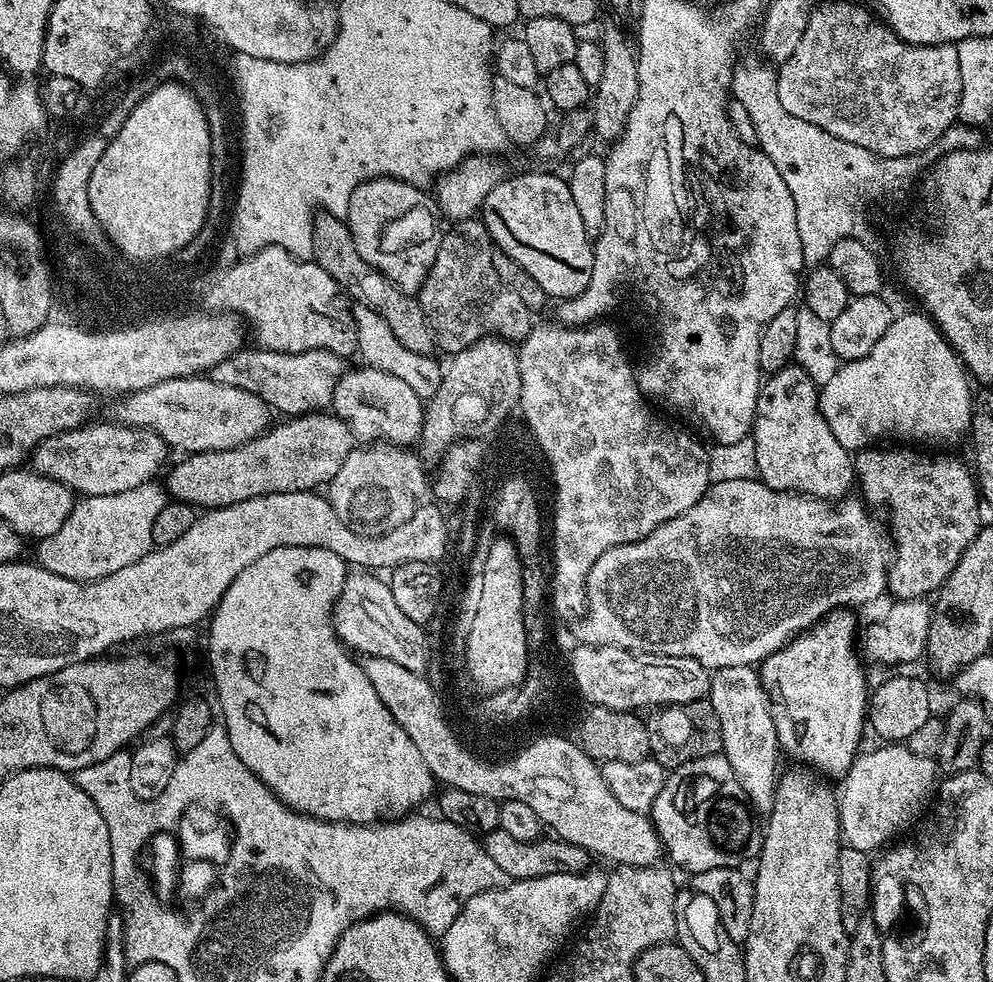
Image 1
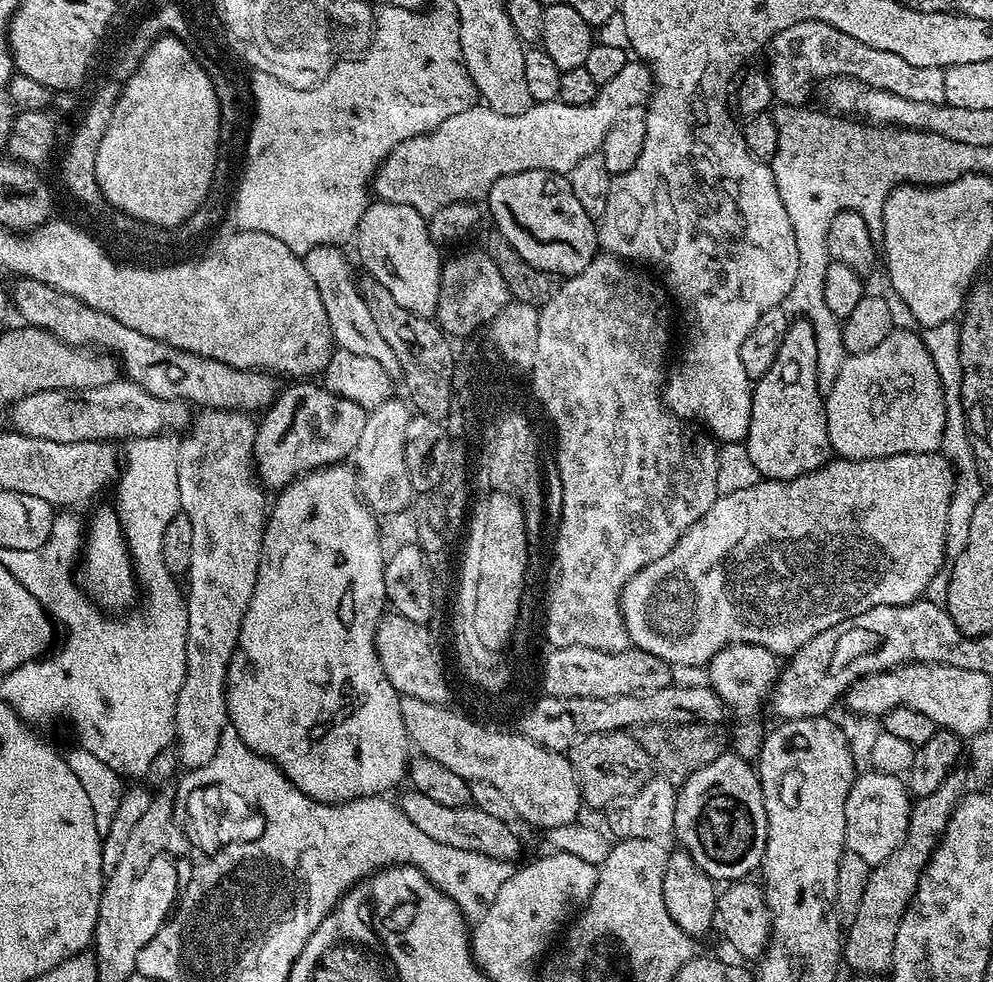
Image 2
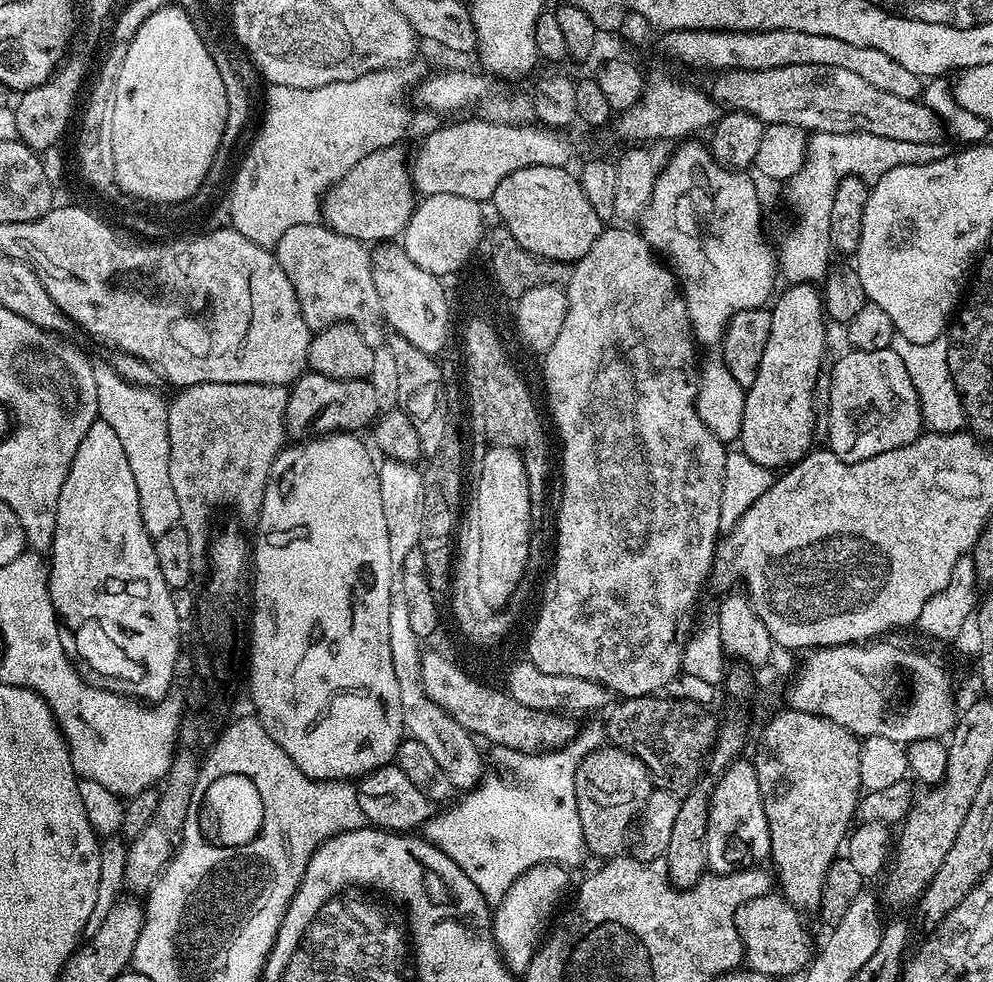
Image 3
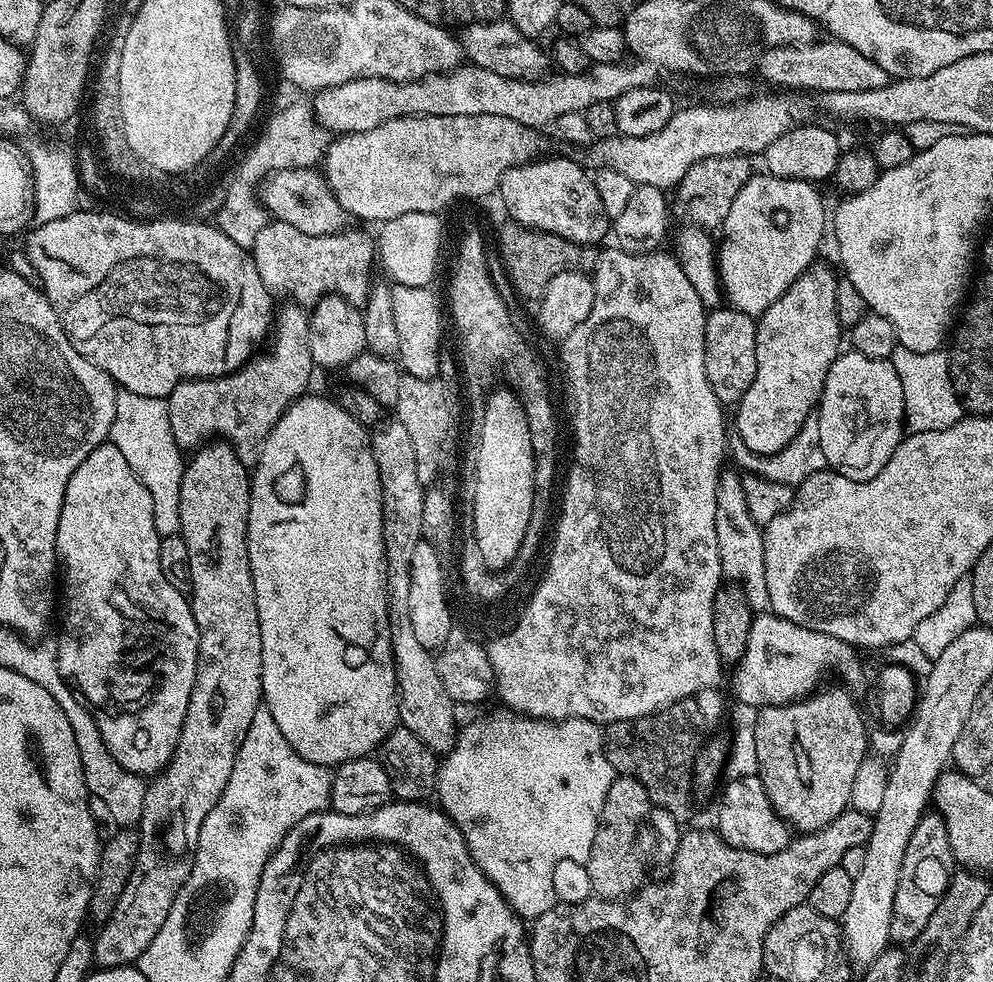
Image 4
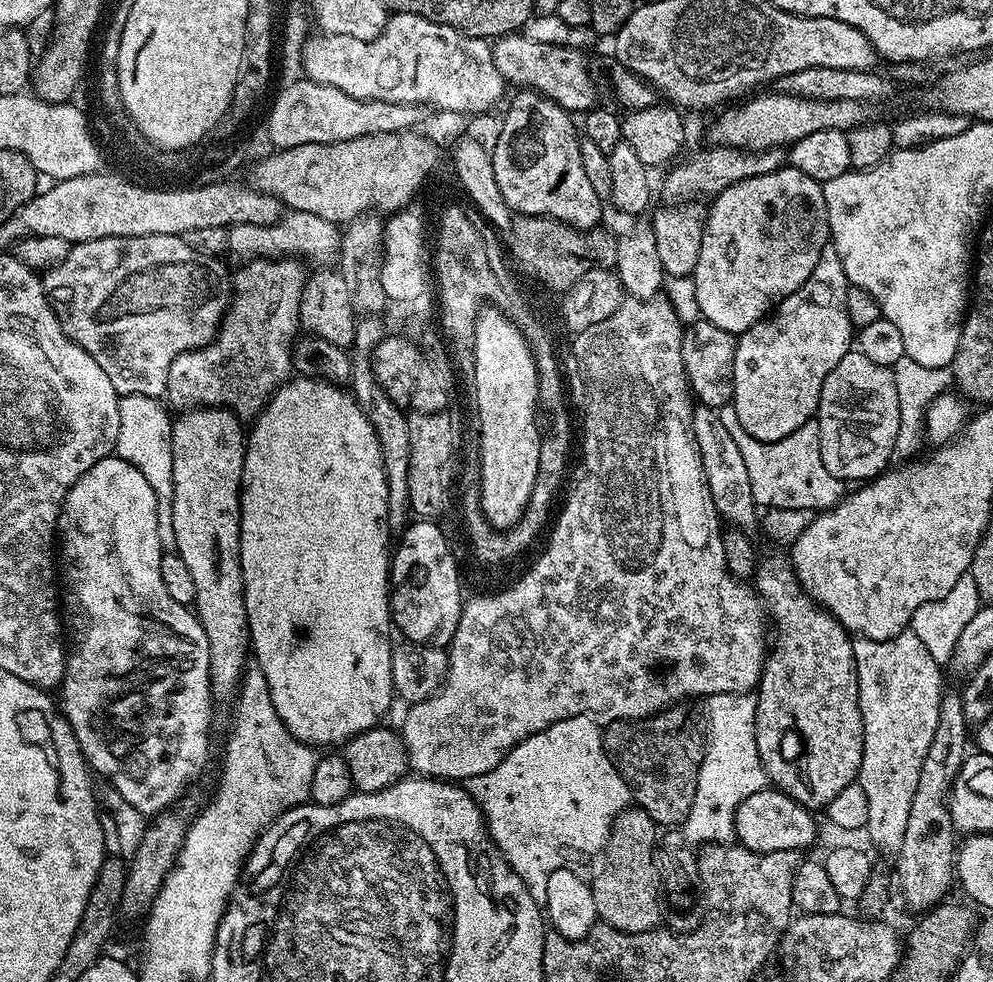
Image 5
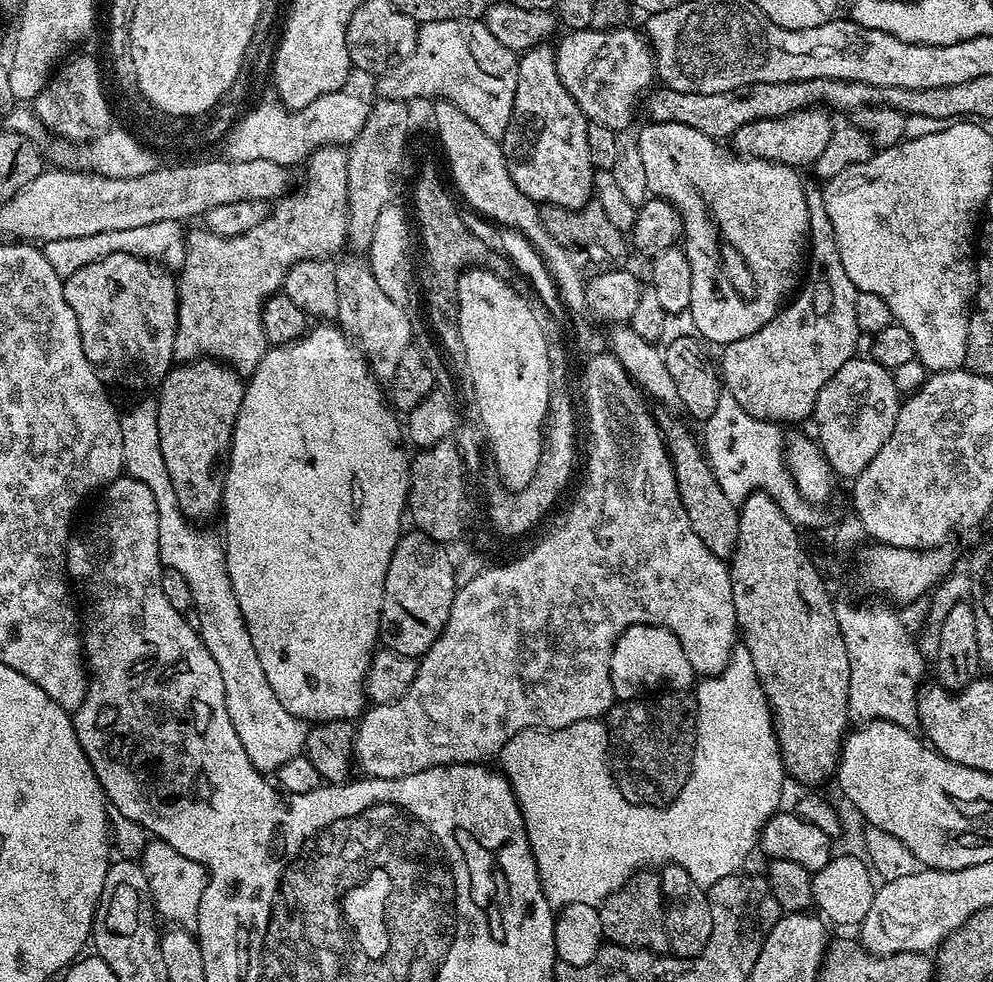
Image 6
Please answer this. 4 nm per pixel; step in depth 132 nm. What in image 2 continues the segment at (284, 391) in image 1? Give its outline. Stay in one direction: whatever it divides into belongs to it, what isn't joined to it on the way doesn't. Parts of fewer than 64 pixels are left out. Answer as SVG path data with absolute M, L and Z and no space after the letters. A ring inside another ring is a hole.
M27 278L15 282L17 284L10 288L10 300L14 312L16 308L27 327L41 328L43 332L49 332L73 348L93 348L111 354L118 361L123 375L142 386L142 390L154 398L169 402L185 400L188 404L201 404L199 407L204 410L230 408L252 414L258 408L271 408L278 395L278 380L273 373L255 368L234 368L214 358L178 350L166 342L158 342L158 338L146 338L146 334L138 334L138 330L122 326L118 318L102 314L102 310L94 310L94 306L86 306L86 302L54 286Z

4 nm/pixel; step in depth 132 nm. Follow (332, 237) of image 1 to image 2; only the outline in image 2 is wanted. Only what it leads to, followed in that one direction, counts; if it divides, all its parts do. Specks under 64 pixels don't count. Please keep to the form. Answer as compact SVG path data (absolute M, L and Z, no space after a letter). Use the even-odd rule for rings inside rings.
M361 275L358 287L361 298L370 309L374 317L374 326L378 326L378 334L386 338L386 343L400 363L402 381L408 387L407 395L414 405L415 411L421 416L428 416L433 420L436 416L444 413L447 408L448 380L451 375L451 357L448 353L448 346L441 339L436 329L431 325L416 320L414 313L406 310L398 302L394 302L394 294L382 286L370 275Z

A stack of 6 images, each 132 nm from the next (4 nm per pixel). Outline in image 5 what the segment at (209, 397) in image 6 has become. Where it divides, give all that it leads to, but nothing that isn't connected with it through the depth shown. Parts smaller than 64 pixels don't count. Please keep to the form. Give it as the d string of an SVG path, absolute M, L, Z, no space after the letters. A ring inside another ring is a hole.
M190 408L181 411L172 421L172 465L174 466L174 502L172 503L172 517L174 518L174 551L180 555L188 576L192 579L192 588L196 591L194 611L200 617L200 625L208 639L210 646L210 682L212 695L217 701L231 701L237 695L240 681L246 671L244 658L249 655L250 641L248 638L248 616L244 613L244 575L240 569L240 493L244 482L244 450L246 447L246 428L239 416L235 416L228 408Z

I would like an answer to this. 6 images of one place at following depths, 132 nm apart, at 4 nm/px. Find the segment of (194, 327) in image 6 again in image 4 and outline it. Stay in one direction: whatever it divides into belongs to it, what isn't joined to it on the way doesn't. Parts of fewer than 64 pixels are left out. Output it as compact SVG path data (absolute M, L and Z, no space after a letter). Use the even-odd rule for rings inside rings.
M288 302L285 305L281 312L279 309L275 313L268 352L261 351L228 376L181 380L180 385L166 397L170 430L174 430L174 442L180 449L195 450L205 442L219 438L236 451L244 465L255 465L260 459L260 451L270 430L280 421L284 411L309 391L308 383L314 373L309 313L299 304Z

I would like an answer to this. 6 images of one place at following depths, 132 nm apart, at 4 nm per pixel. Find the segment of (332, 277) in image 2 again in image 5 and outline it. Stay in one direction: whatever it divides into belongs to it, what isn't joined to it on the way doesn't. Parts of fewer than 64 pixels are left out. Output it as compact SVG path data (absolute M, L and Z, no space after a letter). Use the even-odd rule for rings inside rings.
M289 211L274 224L234 224L227 233L227 247L244 262L257 258L299 258L324 266L340 255L341 229L326 222L326 218L318 218L318 214L309 212Z

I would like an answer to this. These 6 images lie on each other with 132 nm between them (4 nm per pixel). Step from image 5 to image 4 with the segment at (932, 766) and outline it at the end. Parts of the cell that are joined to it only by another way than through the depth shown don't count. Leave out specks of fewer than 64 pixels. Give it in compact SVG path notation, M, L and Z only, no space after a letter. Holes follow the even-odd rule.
M925 813L911 832L905 857L902 858L902 869L890 916L889 941L893 945L908 946L916 940L930 920L930 915L937 909L938 902L949 885L955 864L944 820L939 813Z

